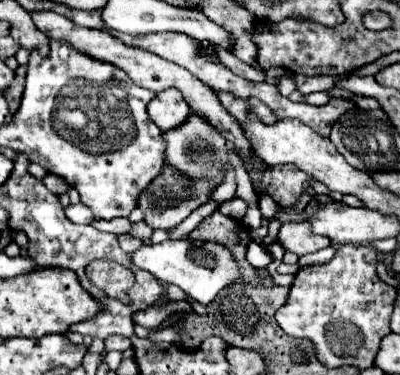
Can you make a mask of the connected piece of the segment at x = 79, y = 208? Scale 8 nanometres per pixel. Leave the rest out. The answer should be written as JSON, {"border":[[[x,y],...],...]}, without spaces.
{"border":[[[82,202],[74,204],[74,206],[68,206],[66,208],[66,216],[72,218],[72,222],[76,222],[76,224],[90,224],[90,222],[94,222],[94,214]]]}

